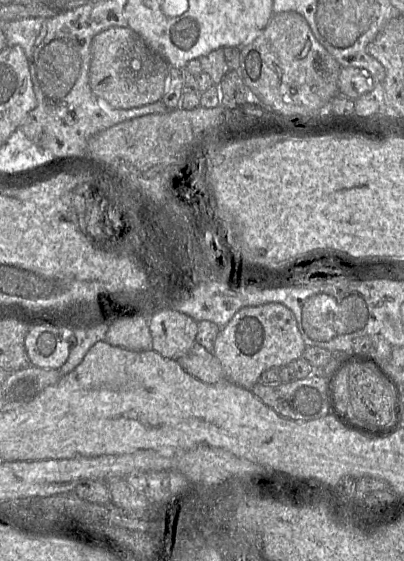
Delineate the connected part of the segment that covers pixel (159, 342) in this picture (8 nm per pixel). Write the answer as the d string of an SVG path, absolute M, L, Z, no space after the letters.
M164 309L148 317L152 349L169 359L187 354L195 344L197 321L173 309Z

